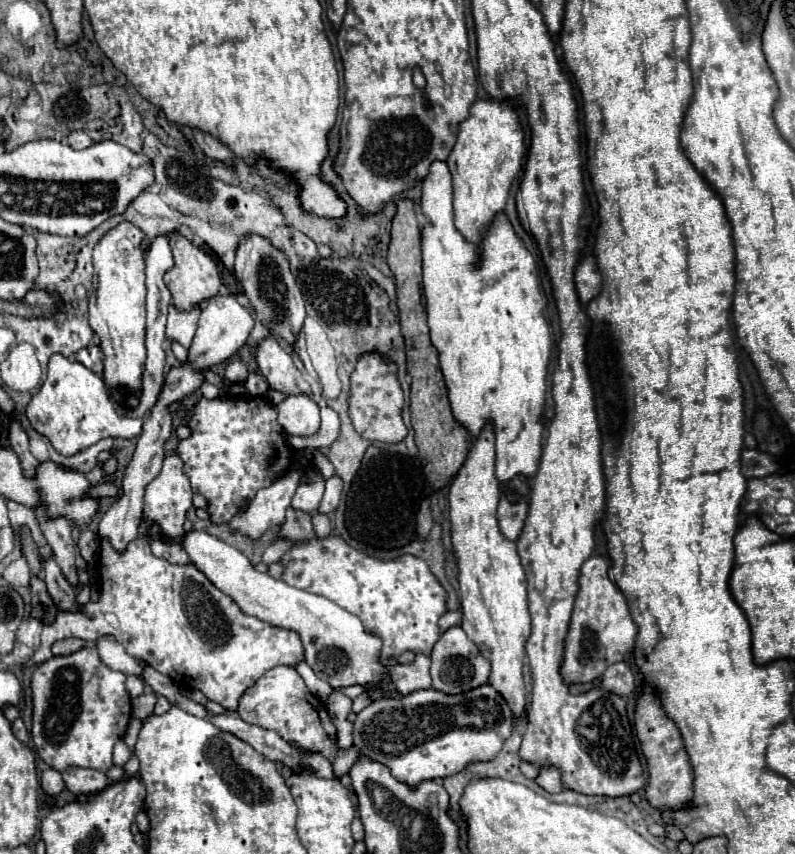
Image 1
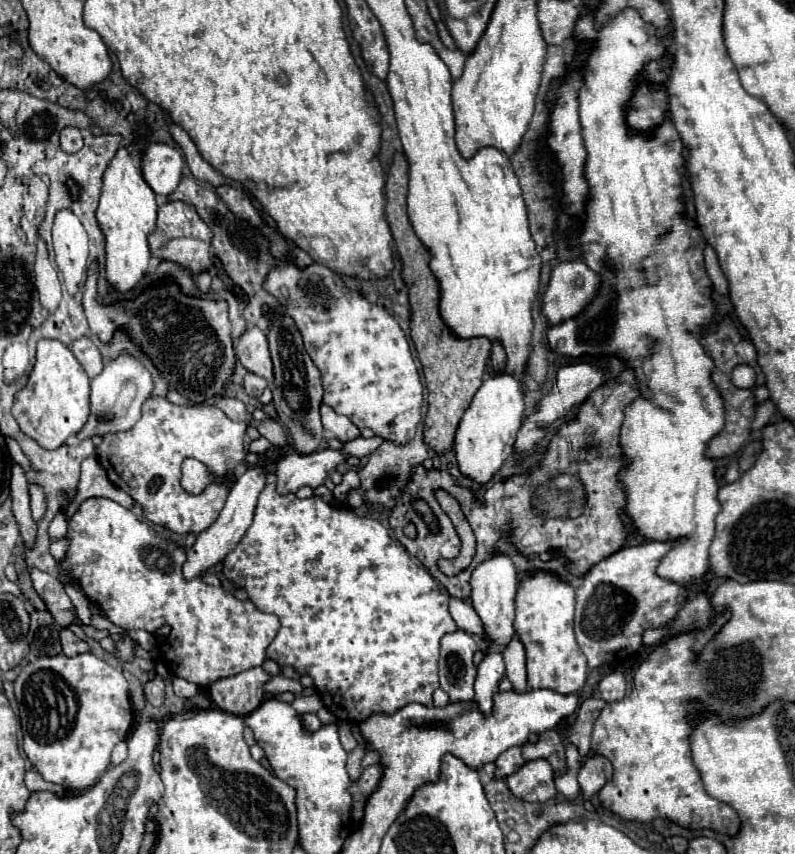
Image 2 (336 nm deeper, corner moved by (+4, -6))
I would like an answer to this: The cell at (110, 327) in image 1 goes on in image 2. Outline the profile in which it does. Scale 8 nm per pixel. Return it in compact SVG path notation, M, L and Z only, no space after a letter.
M132 144L130 148L120 148L104 172L104 186L100 194L100 206L96 210L96 220L106 238L106 280L112 290L124 294L138 286L150 264L148 236L156 226L156 196L152 188L144 182L140 170L142 148Z

